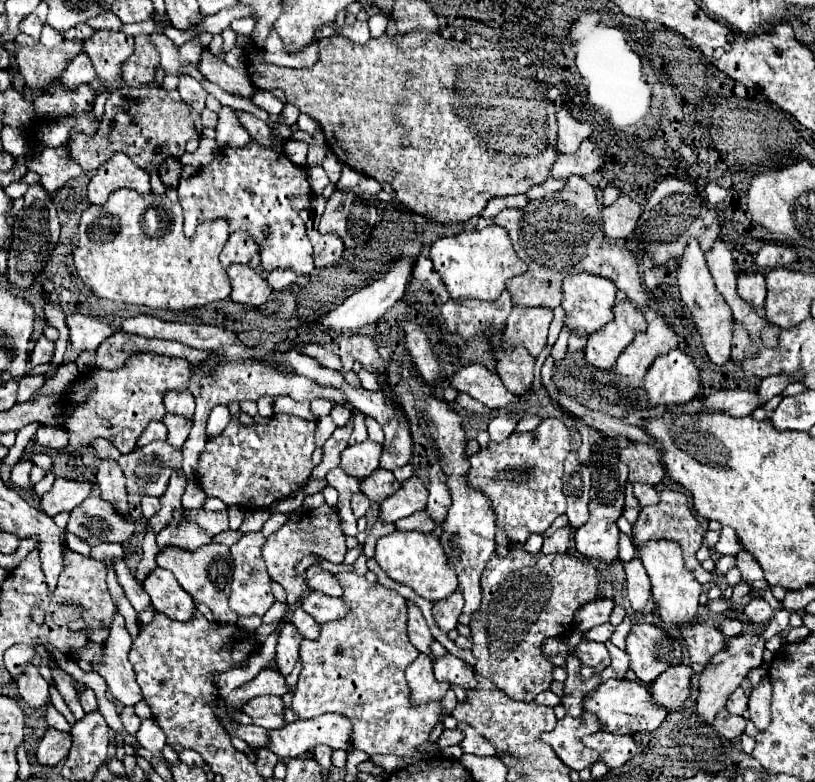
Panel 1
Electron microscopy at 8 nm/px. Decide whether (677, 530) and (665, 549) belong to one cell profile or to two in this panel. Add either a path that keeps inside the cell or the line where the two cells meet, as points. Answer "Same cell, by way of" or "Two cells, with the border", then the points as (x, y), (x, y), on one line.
Two cells, with the border (638, 556), (641, 546), (650, 541), (673, 540), (673, 542), (677, 542), (681, 547), (687, 572), (690, 572), (694, 577)

